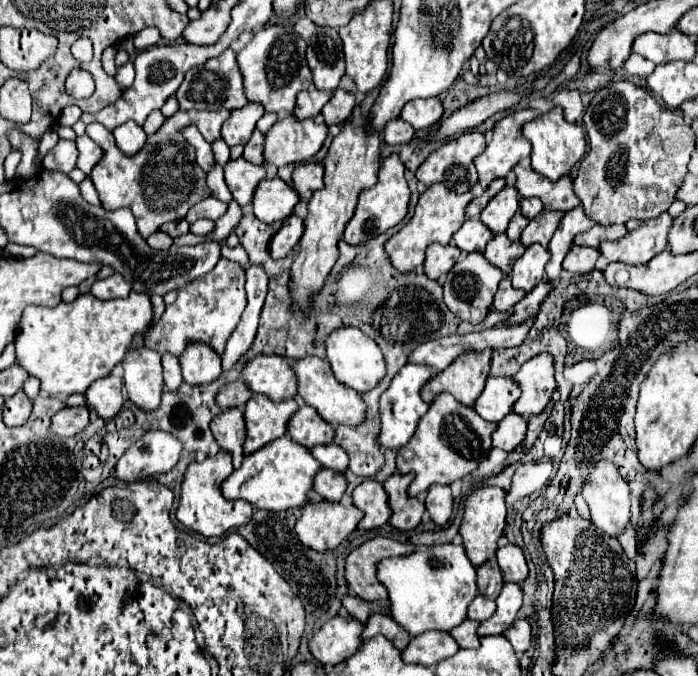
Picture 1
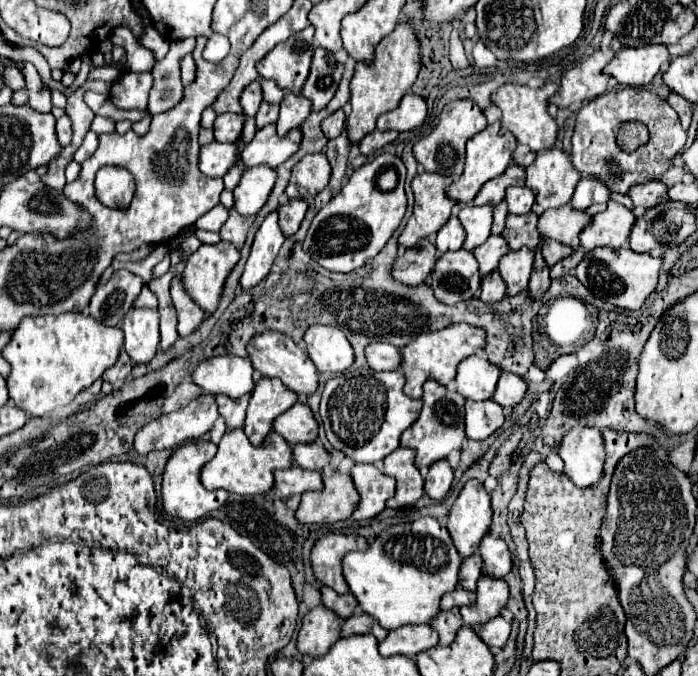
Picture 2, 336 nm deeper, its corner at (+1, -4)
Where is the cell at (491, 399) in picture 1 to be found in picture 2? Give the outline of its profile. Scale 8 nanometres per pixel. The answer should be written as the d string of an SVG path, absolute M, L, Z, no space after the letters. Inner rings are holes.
M474 354L462 360L454 384L458 394L462 394L468 400L492 400L498 378L500 378L500 370L484 356Z

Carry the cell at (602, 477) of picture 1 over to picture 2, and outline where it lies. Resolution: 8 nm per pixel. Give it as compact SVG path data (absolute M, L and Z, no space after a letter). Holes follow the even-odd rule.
M572 428L562 440L558 456L564 460L564 474L578 488L594 486L604 474L604 440L596 428Z

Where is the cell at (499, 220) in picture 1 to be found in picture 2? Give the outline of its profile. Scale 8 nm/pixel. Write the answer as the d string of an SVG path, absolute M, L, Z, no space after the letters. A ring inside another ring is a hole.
M490 204L486 206L466 206L460 210L458 218L466 230L466 250L474 250L480 244L486 242L492 228L492 212L494 208Z

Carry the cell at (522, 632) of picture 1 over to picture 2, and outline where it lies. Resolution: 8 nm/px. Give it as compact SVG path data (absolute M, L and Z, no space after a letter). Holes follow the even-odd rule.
M496 616L494 620L490 620L490 624L480 624L478 628L474 628L476 634L494 650L502 650L508 642L508 636L510 636L510 630L512 630L512 624L508 620L504 620L502 616Z

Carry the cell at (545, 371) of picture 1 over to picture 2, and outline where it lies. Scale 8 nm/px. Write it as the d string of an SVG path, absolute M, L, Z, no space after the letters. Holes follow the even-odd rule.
M502 372L500 380L498 380L498 388L494 392L494 402L498 402L502 408L514 408L516 404L522 402L526 390L528 390L528 386L520 376Z

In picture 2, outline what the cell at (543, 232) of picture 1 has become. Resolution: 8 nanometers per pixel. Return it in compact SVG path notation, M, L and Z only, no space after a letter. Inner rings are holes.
M528 212L522 216L508 214L506 230L502 232L502 236L506 238L506 242L512 250L518 250L522 246L536 250L536 246L542 240L542 236L538 232L538 214L534 214L534 212Z

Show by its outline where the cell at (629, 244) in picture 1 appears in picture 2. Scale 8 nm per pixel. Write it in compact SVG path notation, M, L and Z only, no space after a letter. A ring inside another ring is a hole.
M608 200L608 208L594 216L590 228L584 228L580 236L580 246L588 252L602 246L614 250L628 248L628 240L634 224L636 224L636 216L632 210L628 210L620 202Z

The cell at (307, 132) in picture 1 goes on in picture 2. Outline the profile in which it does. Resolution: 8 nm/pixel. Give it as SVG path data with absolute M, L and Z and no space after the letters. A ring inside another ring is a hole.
M268 124L260 128L250 144L242 148L244 166L260 166L266 164L270 168L278 168L284 160L294 156L302 142L302 130L290 132L290 136L280 138L276 132L276 124Z

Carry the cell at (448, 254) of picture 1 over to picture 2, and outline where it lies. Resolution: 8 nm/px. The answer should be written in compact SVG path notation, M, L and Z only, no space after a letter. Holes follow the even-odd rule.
M428 238L420 240L414 248L408 248L402 256L398 256L392 268L392 276L402 284L420 286L426 280L426 276L430 276L430 272L434 270L436 258L436 246Z

